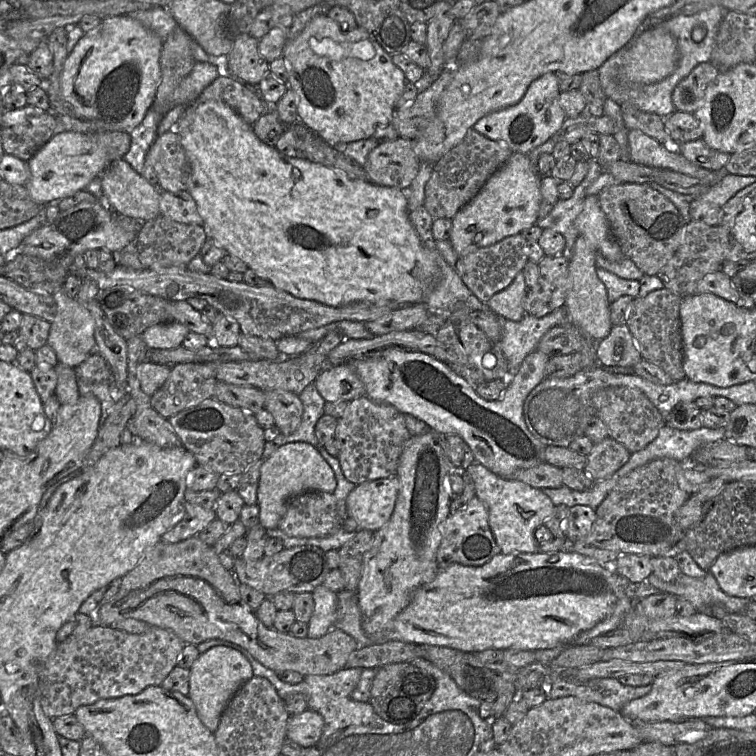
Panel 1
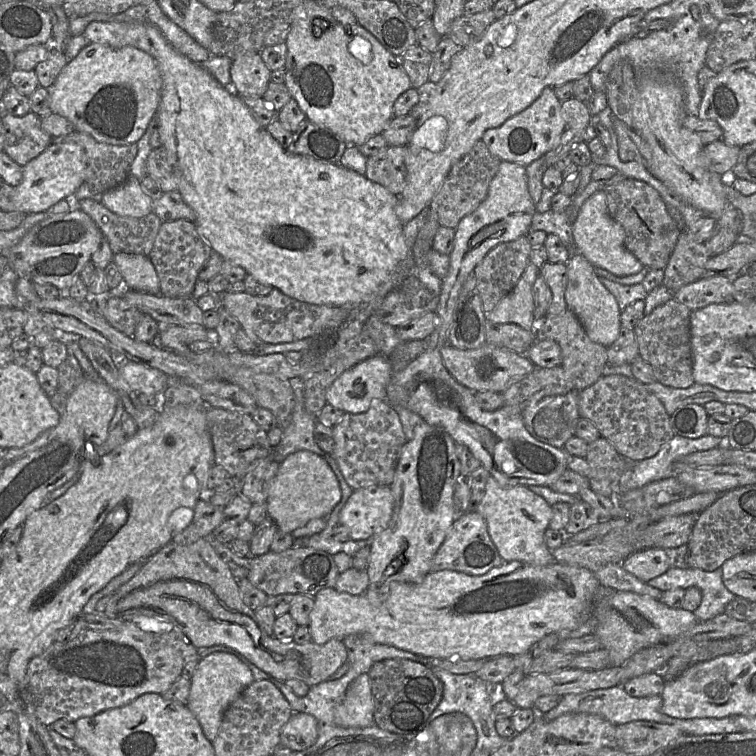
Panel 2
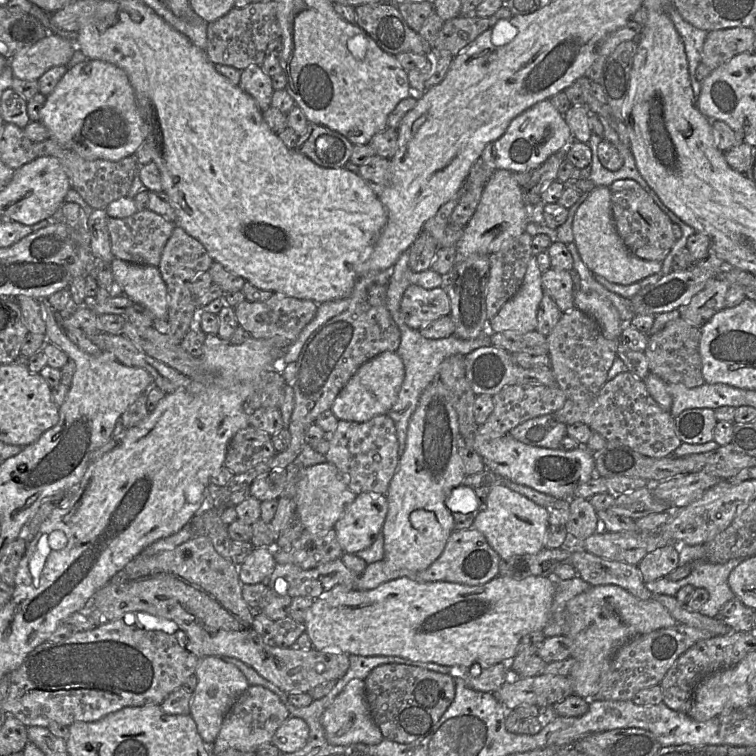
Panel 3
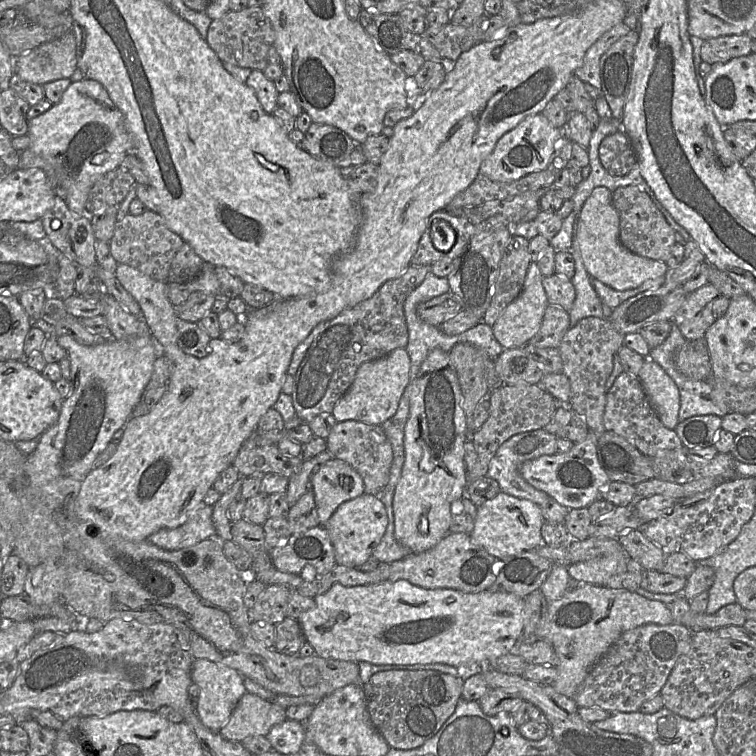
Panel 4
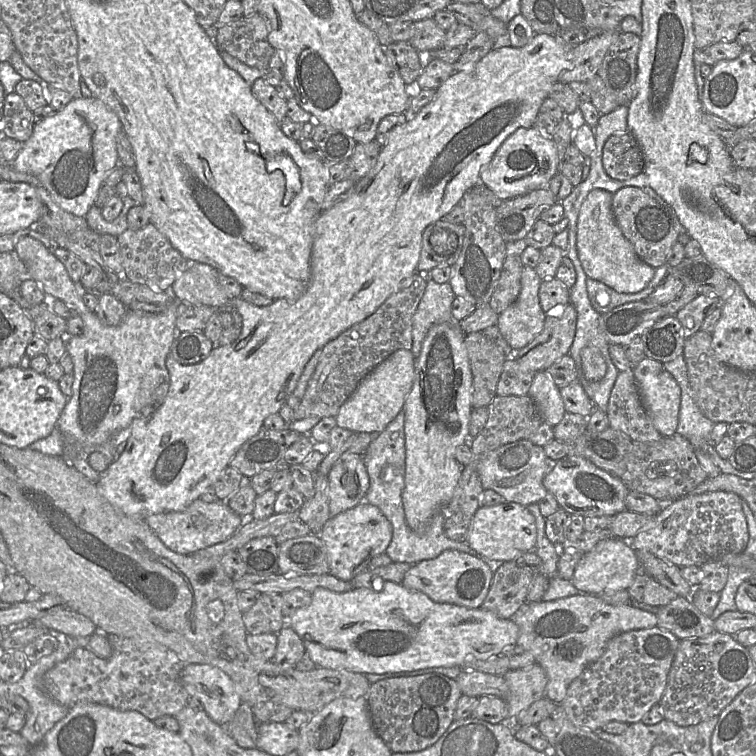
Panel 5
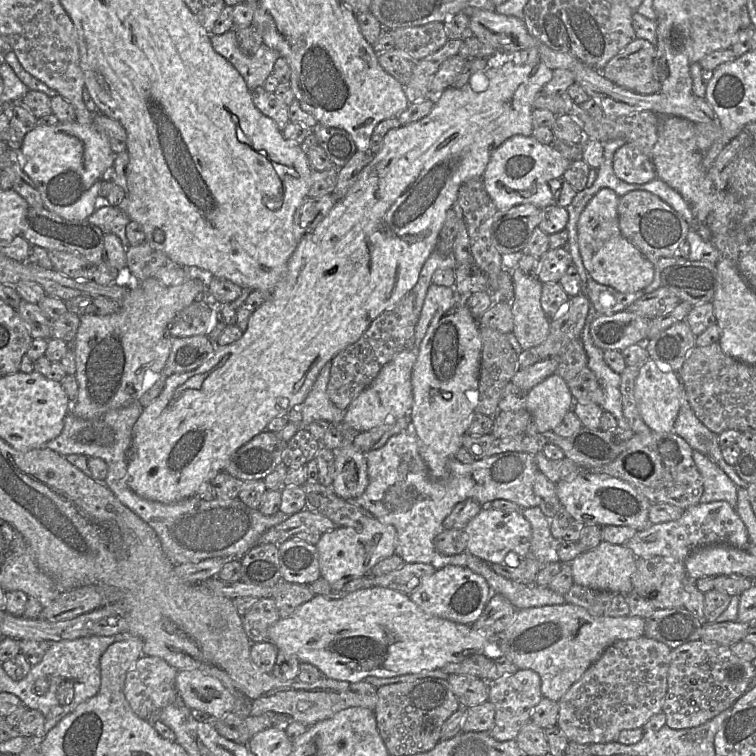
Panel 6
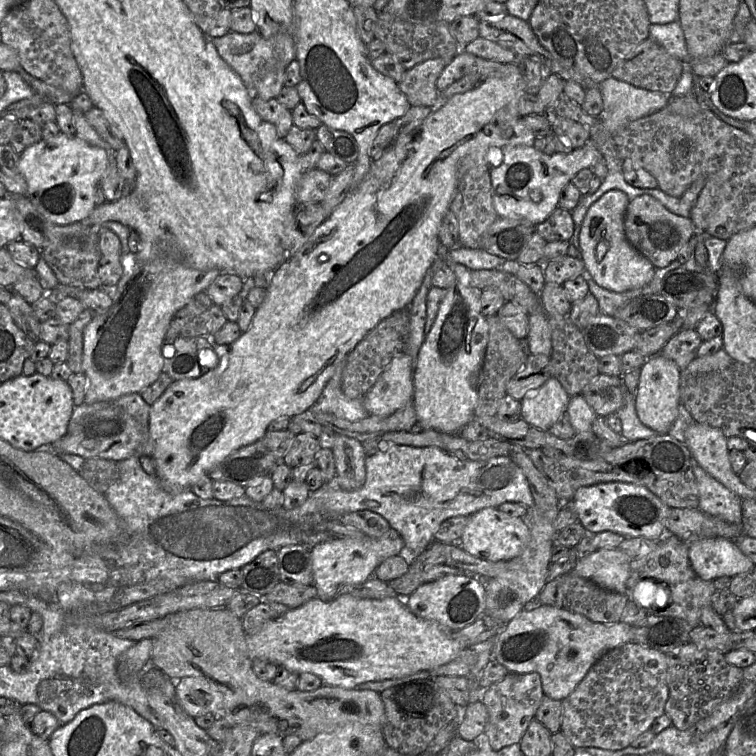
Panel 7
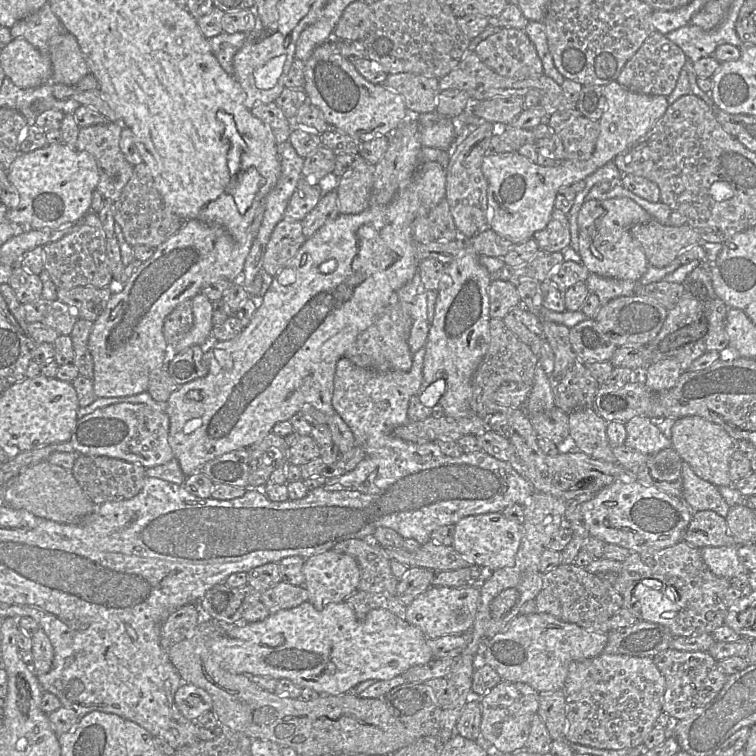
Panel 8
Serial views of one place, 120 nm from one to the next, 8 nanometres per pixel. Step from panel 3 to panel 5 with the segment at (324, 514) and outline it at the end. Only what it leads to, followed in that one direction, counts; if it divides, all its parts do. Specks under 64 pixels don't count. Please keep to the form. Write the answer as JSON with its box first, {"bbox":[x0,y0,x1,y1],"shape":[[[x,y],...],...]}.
{"bbox":[327,454,369,517],"shape":[[[350,454],[333,465],[327,479],[331,517],[363,502],[369,489],[364,458],[356,454]]]}

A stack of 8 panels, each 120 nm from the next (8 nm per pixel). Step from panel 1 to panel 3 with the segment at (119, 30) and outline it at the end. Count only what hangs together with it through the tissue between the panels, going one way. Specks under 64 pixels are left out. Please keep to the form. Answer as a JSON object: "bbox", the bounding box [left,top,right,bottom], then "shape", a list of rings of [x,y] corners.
{"bbox":[39,59,146,161],"shape":[[[87,59],[78,63],[62,77],[40,110],[39,121],[48,129],[50,138],[64,149],[88,161],[119,161],[134,155],[146,142],[146,129],[134,89],[124,70],[103,60]]]}

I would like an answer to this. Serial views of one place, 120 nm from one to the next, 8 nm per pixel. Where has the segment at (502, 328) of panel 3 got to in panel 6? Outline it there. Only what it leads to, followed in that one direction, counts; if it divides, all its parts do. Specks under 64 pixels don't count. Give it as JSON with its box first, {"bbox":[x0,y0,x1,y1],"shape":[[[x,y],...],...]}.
{"bbox":[511,267,550,348],"shape":[[[516,267],[512,272],[514,297],[511,309],[514,319],[512,333],[521,348],[540,345],[549,334],[550,320],[541,306],[542,283],[537,277],[530,277]]]}

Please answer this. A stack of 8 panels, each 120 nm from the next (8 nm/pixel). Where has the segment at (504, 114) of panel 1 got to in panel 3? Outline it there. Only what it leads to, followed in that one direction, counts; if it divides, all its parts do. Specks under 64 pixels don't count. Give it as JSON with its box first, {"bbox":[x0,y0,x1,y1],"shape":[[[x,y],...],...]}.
{"bbox":[481,99,572,172],"shape":[[[546,99],[515,117],[500,138],[485,146],[481,157],[494,170],[531,172],[552,154],[564,151],[570,141],[572,133],[564,115],[553,106],[550,99]]]}

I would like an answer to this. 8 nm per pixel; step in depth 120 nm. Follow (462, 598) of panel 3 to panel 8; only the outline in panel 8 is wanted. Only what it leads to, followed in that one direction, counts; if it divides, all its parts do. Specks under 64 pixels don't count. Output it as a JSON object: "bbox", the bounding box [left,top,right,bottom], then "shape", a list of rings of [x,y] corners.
{"bbox":[211,601,433,696],"shape":[[[308,601],[301,605],[278,611],[277,613],[270,614],[262,621],[254,623],[245,623],[242,626],[234,626],[218,637],[211,646],[212,653],[218,657],[218,662],[227,671],[234,674],[245,674],[247,676],[271,676],[277,680],[286,678],[293,682],[300,688],[310,688],[319,693],[319,695],[340,696],[348,693],[358,684],[367,681],[385,681],[391,680],[397,676],[403,675],[408,669],[414,666],[421,666],[433,660],[433,654],[428,646],[428,639],[423,632],[416,626],[408,623],[406,620],[399,618],[395,614],[385,609],[373,609],[369,611],[364,620],[357,619],[354,610],[346,602],[329,604],[322,610],[317,610]]]}

